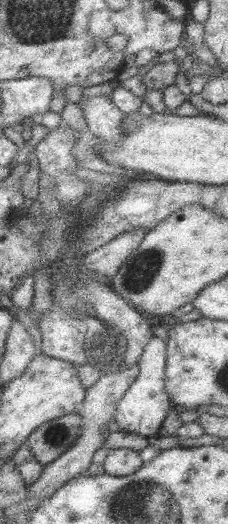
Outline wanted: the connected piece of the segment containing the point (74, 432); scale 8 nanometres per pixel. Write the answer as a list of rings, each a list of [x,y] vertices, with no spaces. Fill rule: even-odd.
[[[79,412],[44,423],[29,438],[36,458],[44,465],[52,464],[59,456],[76,444],[83,418]]]

